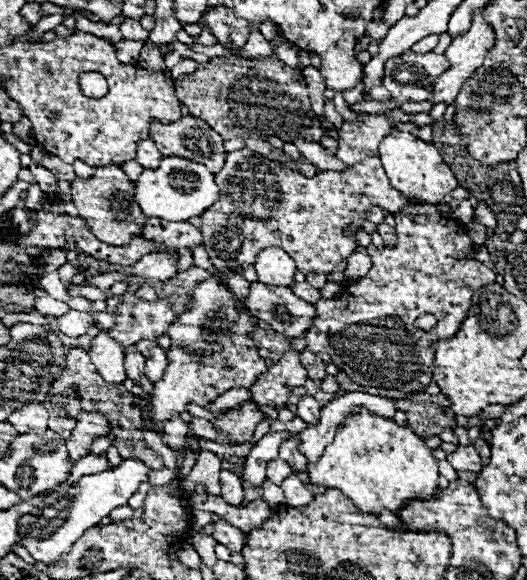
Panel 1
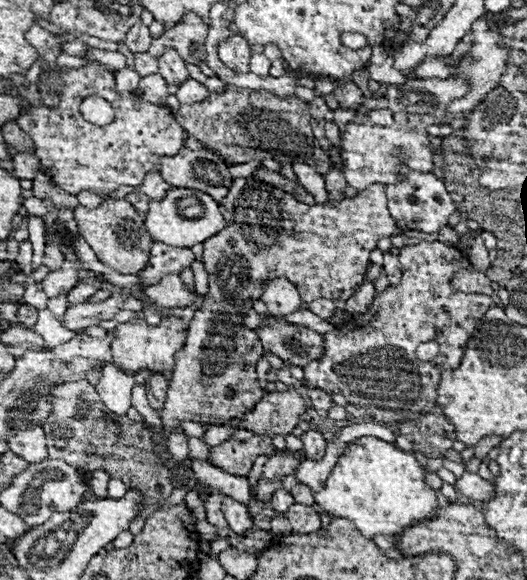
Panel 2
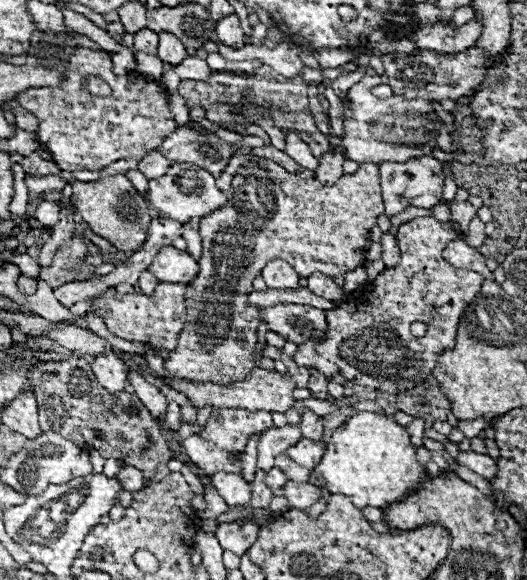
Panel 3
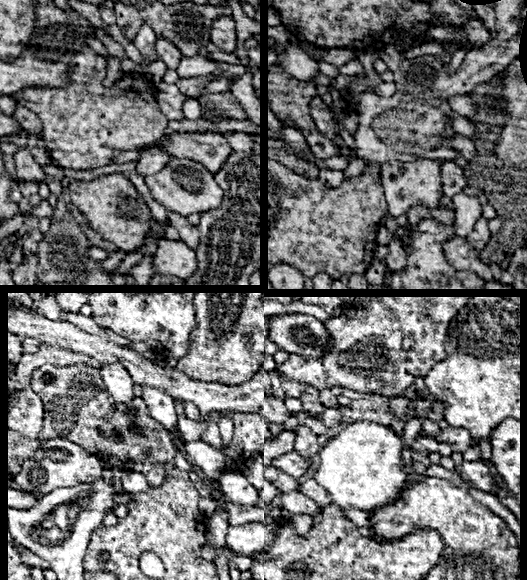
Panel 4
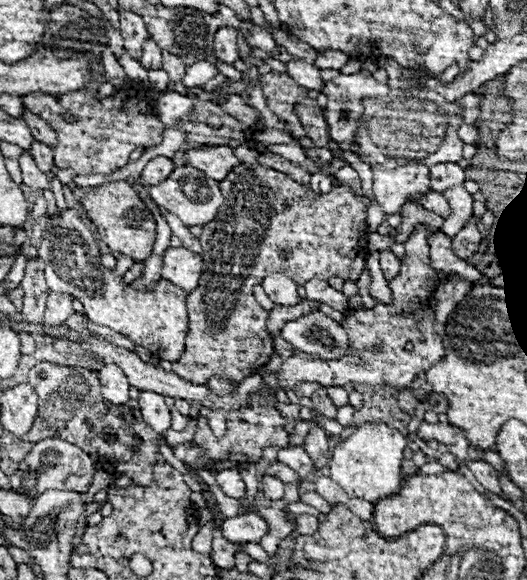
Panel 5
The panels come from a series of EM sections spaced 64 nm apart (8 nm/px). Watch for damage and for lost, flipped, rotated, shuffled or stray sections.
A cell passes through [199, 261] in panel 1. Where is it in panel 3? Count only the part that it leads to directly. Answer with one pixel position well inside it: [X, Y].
[193, 239]

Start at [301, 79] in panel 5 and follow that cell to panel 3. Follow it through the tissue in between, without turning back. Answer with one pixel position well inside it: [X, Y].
[286, 59]

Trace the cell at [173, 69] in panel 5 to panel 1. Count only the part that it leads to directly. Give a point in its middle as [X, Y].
[165, 33]

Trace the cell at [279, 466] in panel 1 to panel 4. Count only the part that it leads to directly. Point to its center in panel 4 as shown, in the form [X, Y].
[264, 490]

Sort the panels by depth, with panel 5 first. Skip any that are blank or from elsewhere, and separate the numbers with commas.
5, 4, 3, 2, 1

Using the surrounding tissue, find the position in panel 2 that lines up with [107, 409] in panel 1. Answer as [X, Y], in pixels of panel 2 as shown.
[111, 435]

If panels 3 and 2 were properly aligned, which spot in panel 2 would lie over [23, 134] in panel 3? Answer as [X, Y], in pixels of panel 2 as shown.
[27, 161]

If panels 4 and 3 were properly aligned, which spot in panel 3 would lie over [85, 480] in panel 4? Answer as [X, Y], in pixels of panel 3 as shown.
[77, 478]

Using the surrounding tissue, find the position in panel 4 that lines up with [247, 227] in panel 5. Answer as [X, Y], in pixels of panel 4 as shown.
[247, 219]

